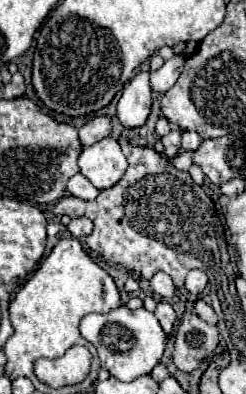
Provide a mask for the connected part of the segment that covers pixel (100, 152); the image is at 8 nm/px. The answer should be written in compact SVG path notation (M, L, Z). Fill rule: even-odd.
M107 136L93 146L83 148L79 156L81 174L99 190L111 188L123 178L127 170L127 158L115 138Z

